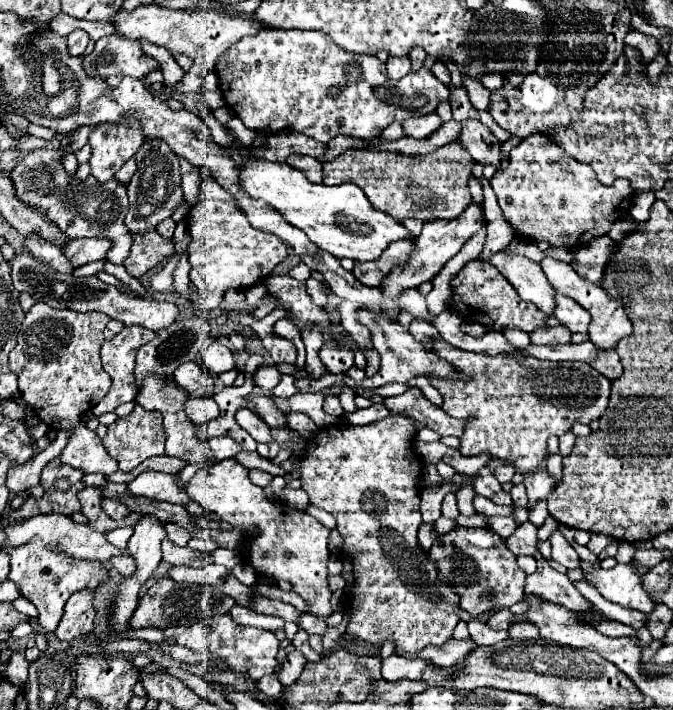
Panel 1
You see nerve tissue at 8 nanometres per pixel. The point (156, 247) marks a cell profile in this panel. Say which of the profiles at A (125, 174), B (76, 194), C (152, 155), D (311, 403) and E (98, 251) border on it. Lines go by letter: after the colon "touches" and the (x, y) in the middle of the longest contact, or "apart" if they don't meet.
A: apart
B: touches (129, 250)
C: touches (144, 233)
D: apart
E: apart

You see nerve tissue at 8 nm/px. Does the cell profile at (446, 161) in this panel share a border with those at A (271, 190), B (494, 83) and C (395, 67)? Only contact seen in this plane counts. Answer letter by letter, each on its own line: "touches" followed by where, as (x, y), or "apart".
A: touches (366, 198)
B: apart
C: apart

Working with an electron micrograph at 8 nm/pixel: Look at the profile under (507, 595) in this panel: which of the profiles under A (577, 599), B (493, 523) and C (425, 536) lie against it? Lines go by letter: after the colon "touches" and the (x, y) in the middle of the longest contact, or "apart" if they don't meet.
A: touches (524, 585)
B: touches (495, 533)
C: touches (432, 544)

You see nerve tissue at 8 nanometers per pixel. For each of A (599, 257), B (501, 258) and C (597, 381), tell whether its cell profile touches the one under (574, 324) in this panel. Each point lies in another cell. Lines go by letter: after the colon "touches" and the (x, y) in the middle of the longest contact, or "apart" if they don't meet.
A: apart
B: touches (554, 303)
C: apart

